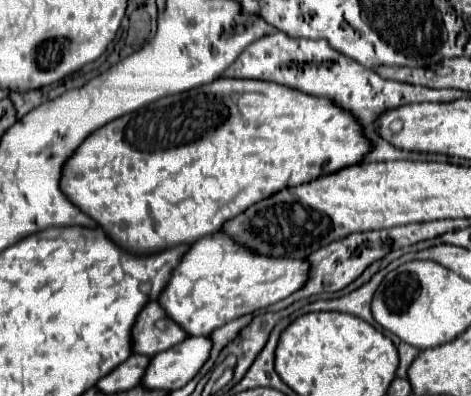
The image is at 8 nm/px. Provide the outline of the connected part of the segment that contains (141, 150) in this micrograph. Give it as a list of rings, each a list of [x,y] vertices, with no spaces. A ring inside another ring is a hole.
[[[223,77],[223,79],[215,79],[209,85],[201,85],[201,87],[183,91],[179,95],[163,97],[163,99],[147,105],[145,109],[139,109],[139,111],[129,113],[125,117],[119,117],[119,119],[107,123],[105,127],[97,129],[95,133],[91,133],[89,141],[83,141],[79,145],[77,153],[73,153],[73,157],[65,163],[63,177],[61,177],[61,189],[83,213],[91,215],[97,221],[97,225],[103,227],[103,231],[113,241],[117,241],[117,245],[121,245],[123,249],[127,249],[131,253],[143,255],[143,253],[163,251],[167,247],[175,247],[181,243],[195,243],[197,239],[201,239],[209,233],[215,233],[223,223],[237,217],[239,213],[243,213],[251,205],[279,193],[281,189],[297,187],[297,185],[315,181],[317,177],[337,173],[345,167],[359,165],[367,157],[367,153],[371,153],[371,151],[373,151],[373,143],[365,137],[363,125],[357,121],[357,117],[353,113],[349,113],[347,109],[341,109],[339,105],[335,105],[327,97],[311,97],[309,93],[303,93],[299,89],[291,89],[291,87],[273,83],[273,81]]]

